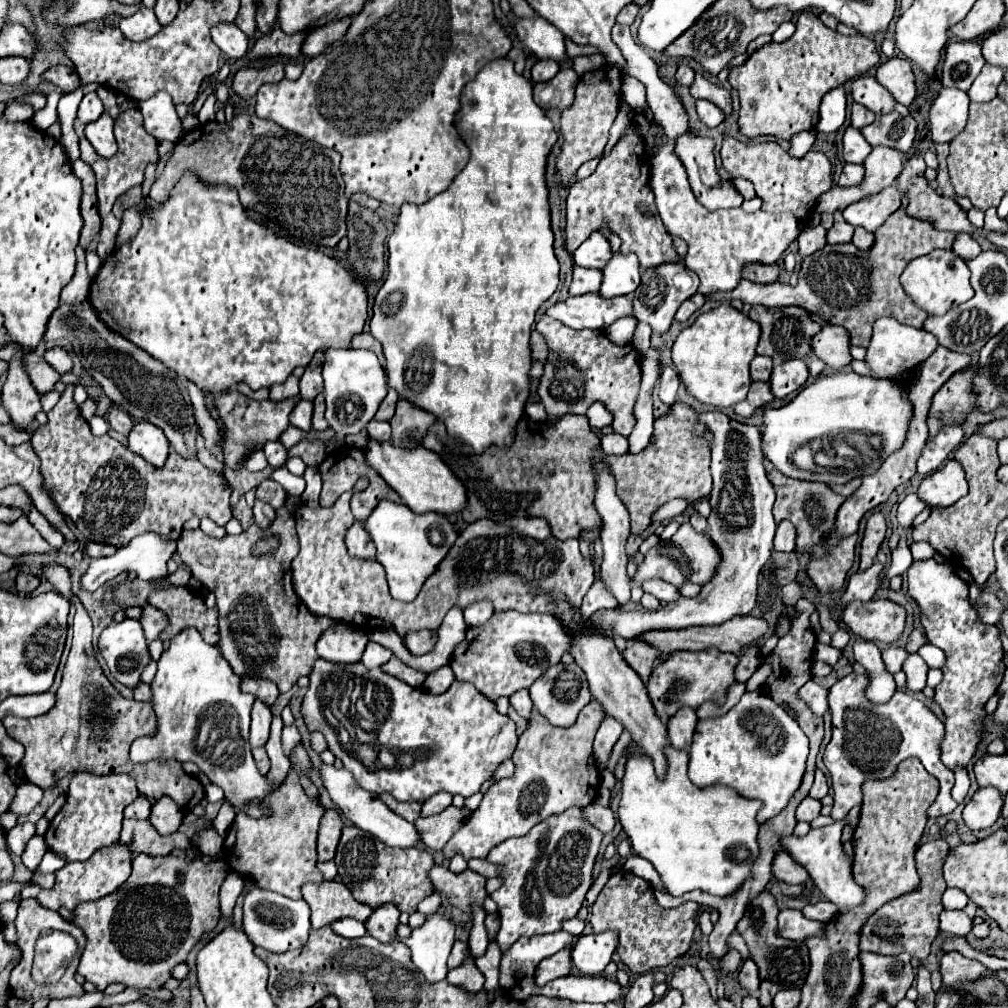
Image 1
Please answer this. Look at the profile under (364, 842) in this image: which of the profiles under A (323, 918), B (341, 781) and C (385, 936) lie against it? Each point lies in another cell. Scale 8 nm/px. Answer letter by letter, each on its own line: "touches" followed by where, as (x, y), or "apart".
A: touches (353, 895)
B: touches (384, 842)
C: touches (389, 902)

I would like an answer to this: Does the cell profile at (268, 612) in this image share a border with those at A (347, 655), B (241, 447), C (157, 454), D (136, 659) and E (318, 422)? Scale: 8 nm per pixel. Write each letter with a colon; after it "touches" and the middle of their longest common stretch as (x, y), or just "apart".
A: touches (321, 635)
B: apart
C: apart
D: apart
E: apart

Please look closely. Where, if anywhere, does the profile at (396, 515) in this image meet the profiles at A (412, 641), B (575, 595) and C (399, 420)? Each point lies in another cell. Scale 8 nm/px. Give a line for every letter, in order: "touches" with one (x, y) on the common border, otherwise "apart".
A: apart
B: touches (421, 585)
C: apart

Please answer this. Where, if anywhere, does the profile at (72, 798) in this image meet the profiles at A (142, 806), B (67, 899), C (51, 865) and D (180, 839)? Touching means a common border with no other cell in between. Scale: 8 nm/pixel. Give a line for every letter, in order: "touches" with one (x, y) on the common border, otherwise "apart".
A: touches (128, 804)
B: touches (93, 853)
C: touches (57, 855)
D: touches (120, 830)

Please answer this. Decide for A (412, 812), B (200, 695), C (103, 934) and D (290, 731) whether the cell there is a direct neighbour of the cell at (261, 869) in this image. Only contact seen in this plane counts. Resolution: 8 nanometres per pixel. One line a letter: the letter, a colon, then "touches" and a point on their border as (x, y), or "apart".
A: apart
B: touches (271, 792)
C: touches (226, 863)
D: touches (293, 747)

